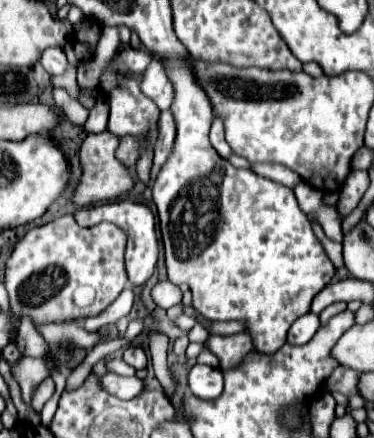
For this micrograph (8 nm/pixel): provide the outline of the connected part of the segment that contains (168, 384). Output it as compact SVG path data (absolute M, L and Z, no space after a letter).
M150 331L148 333L148 341L150 341L150 355L152 355L152 365L156 371L158 381L164 385L164 391L168 395L174 393L174 379L172 373L168 371L166 365L166 355L168 355L168 335L160 333L160 331Z

